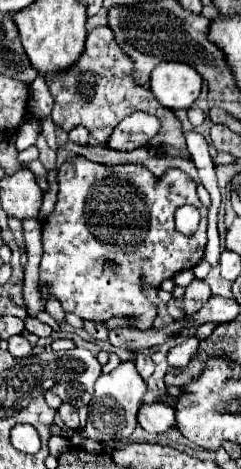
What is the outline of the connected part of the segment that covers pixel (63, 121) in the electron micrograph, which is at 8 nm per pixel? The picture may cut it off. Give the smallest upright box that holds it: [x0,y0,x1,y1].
[47,26,187,150]

